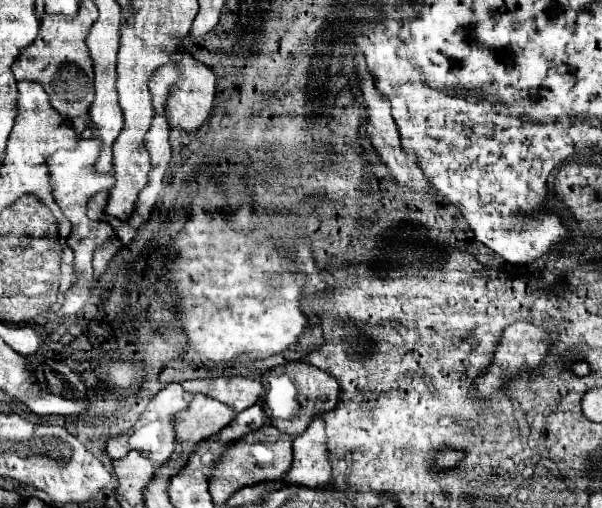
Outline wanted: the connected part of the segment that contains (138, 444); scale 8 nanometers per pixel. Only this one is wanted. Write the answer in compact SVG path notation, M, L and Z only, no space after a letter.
M178 383L166 385L162 391L158 391L158 393L150 399L148 407L144 409L144 413L140 415L138 423L136 423L130 431L126 431L124 435L118 435L118 437L112 437L112 439L106 441L106 453L108 453L112 459L118 459L118 457L124 457L128 451L136 449L136 451L140 451L144 457L148 457L150 461L154 461L156 465L166 463L166 461L170 459L172 451L174 451L174 425L172 425L174 413L178 413L178 411L182 411L182 409L186 409L186 407L188 407L188 401L186 401L186 397L184 397L182 385L178 385Z

